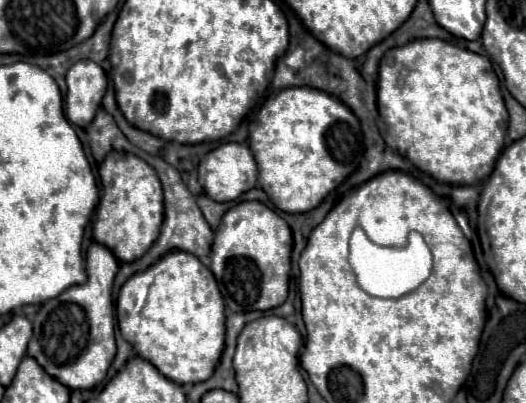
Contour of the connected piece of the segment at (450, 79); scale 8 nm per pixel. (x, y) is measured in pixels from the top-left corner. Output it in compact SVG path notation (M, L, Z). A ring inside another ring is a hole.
M421 38L385 52L379 66L377 106L378 126L386 144L439 182L475 184L485 180L505 146L509 116L489 58L445 40Z

